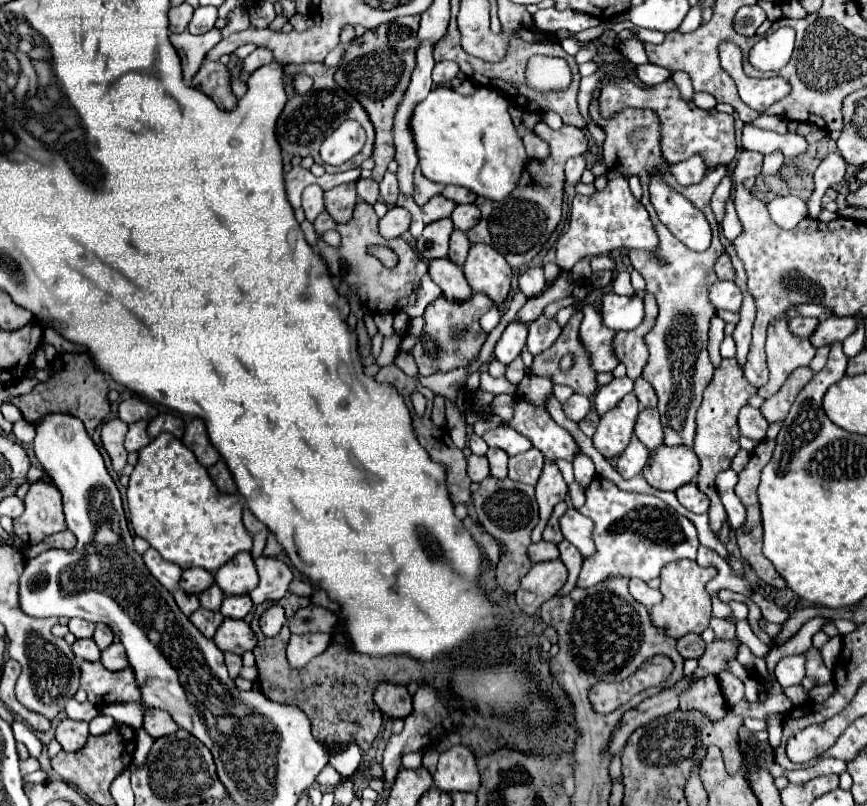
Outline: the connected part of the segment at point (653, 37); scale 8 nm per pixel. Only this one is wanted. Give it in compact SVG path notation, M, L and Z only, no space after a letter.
M640 30L638 32L638 38L640 42L652 42L652 44L660 44L664 40L664 32L658 32L658 30Z

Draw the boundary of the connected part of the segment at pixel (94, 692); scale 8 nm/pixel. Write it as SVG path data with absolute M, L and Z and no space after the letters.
M82 662L80 686L86 690L88 702L92 702L96 708L104 708L116 702L140 700L140 690L130 666L112 672L106 670L102 662Z

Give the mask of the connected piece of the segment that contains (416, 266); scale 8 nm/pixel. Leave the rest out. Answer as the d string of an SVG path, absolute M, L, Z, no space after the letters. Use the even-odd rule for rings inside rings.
M358 202L354 216L348 224L336 224L328 212L322 212L316 220L314 220L314 228L318 232L318 236L322 236L326 230L336 230L342 236L342 244L340 248L330 248L324 244L324 240L318 240L318 254L322 260L326 260L328 272L332 276L334 286L338 288L338 284L348 284L348 288L352 292L358 294L362 304L370 304L372 308L376 308L378 312L392 312L398 310L406 304L414 304L416 302L416 284L418 280L428 272L426 264L416 256L416 252L410 248L410 244L404 238L396 238L396 240L384 240L378 232L378 216L374 214L374 208L366 202ZM370 246L386 246L392 252L396 252L398 256L398 264L394 268L386 268L376 256L368 254Z

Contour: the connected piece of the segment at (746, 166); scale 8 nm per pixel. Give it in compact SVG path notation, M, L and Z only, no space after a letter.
M742 152L738 158L738 164L734 168L734 186L742 184L748 176L758 176L762 168L762 154L760 152Z

